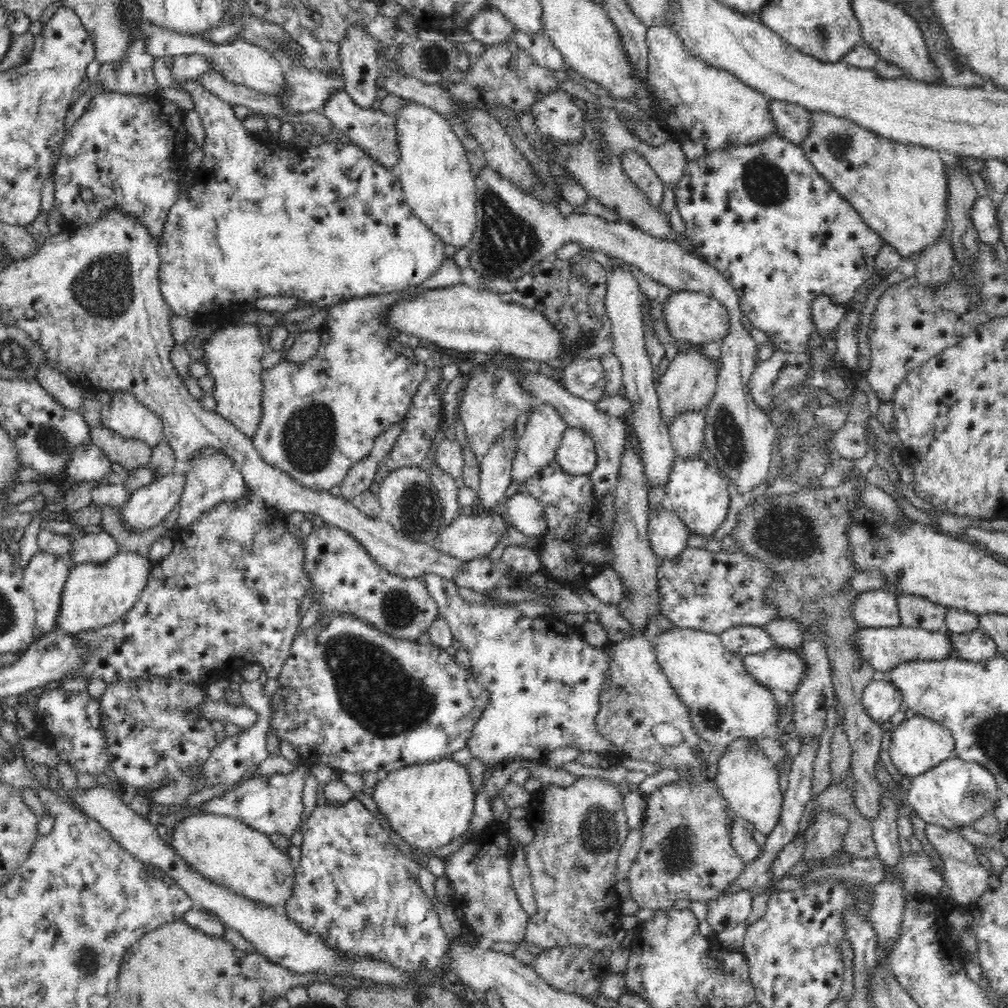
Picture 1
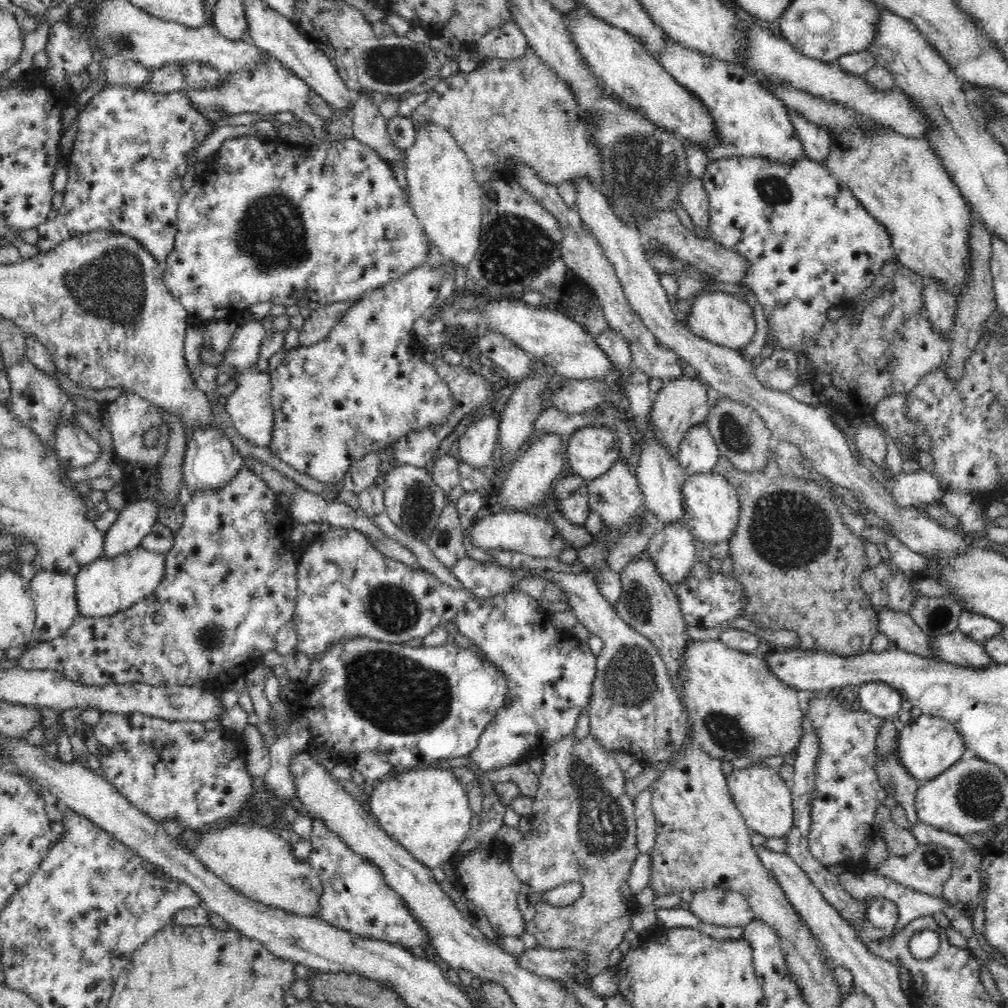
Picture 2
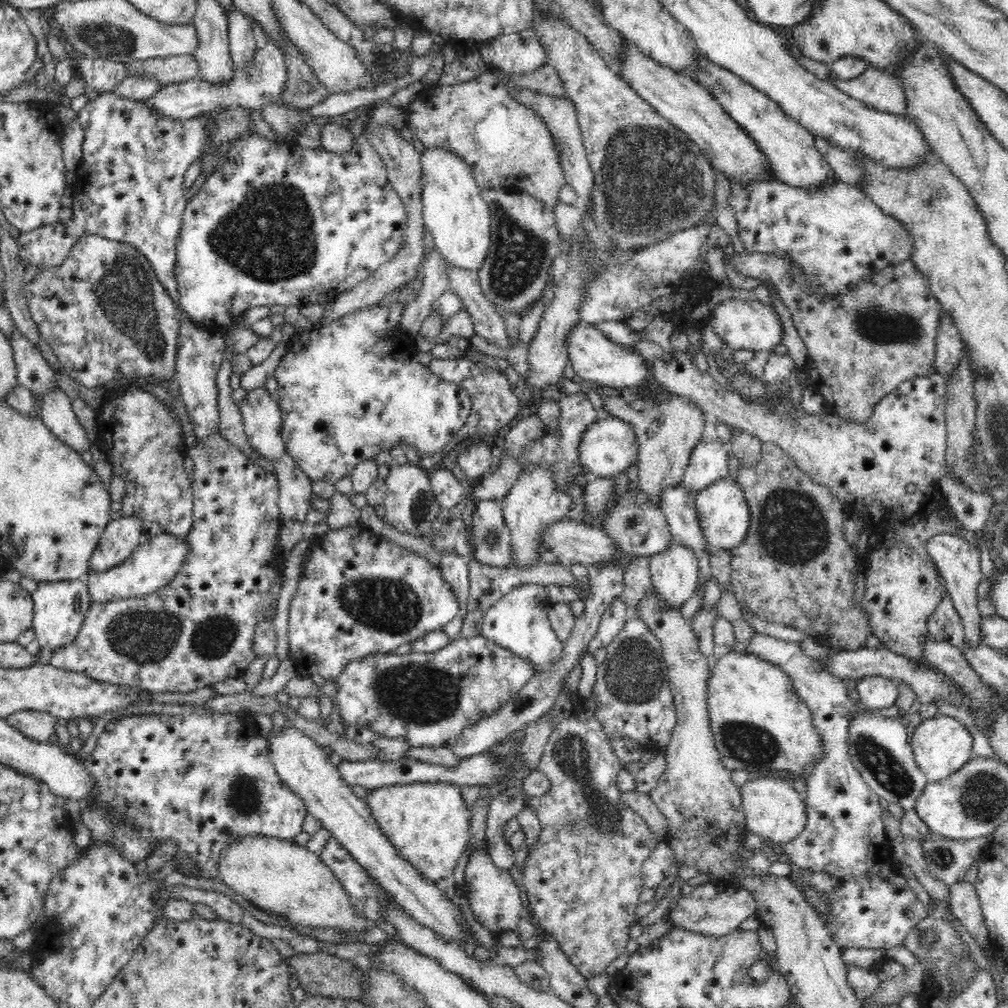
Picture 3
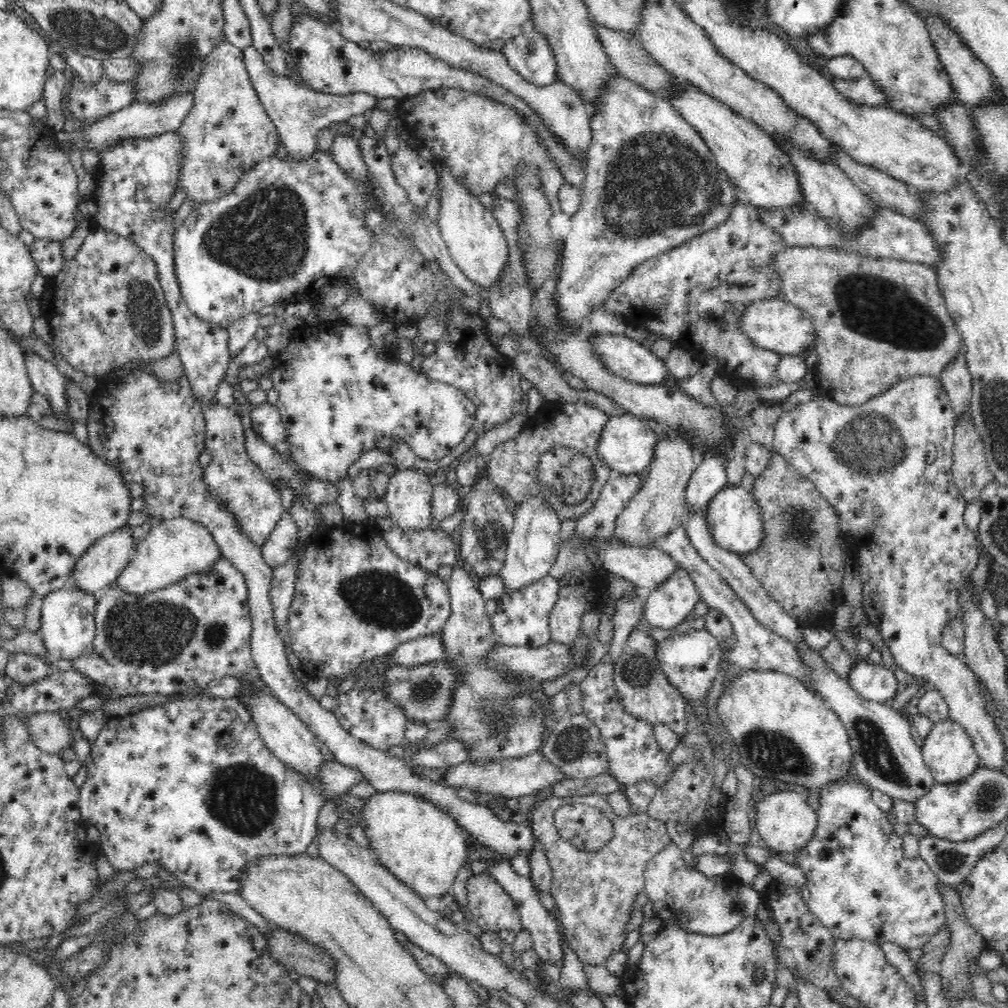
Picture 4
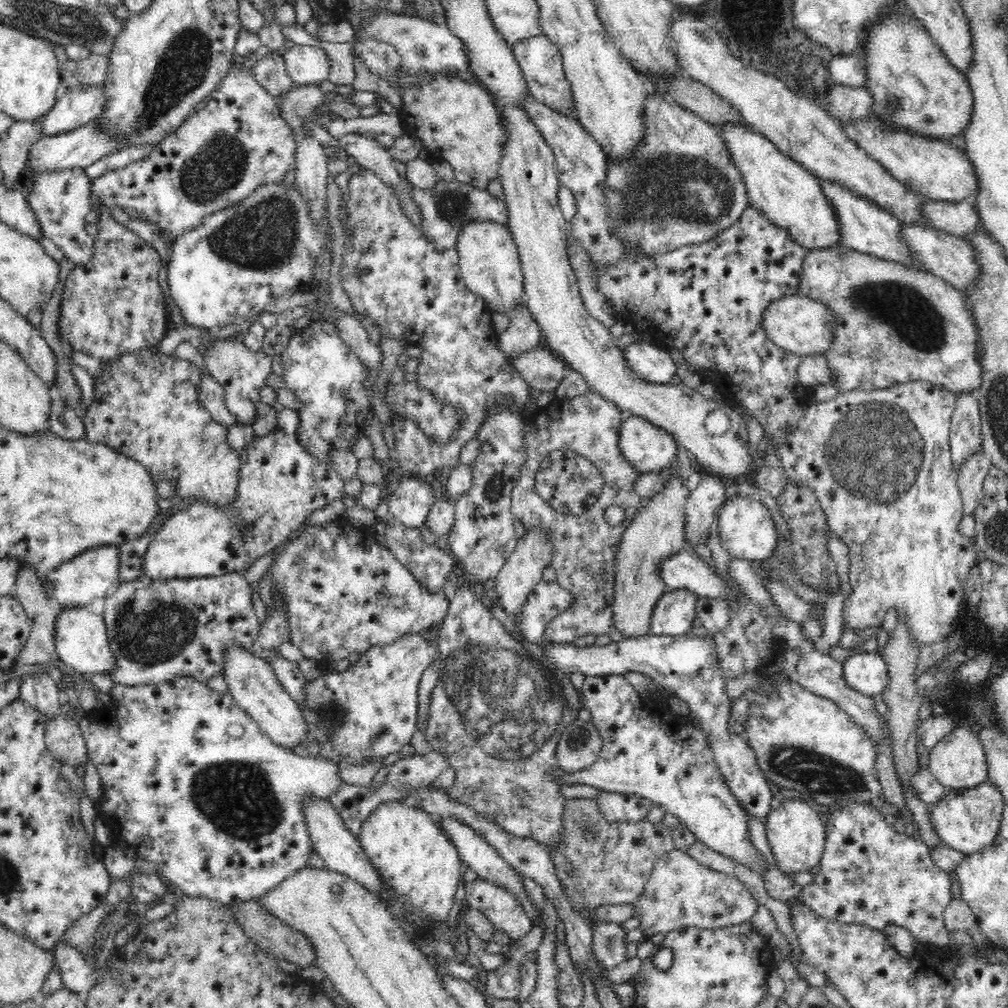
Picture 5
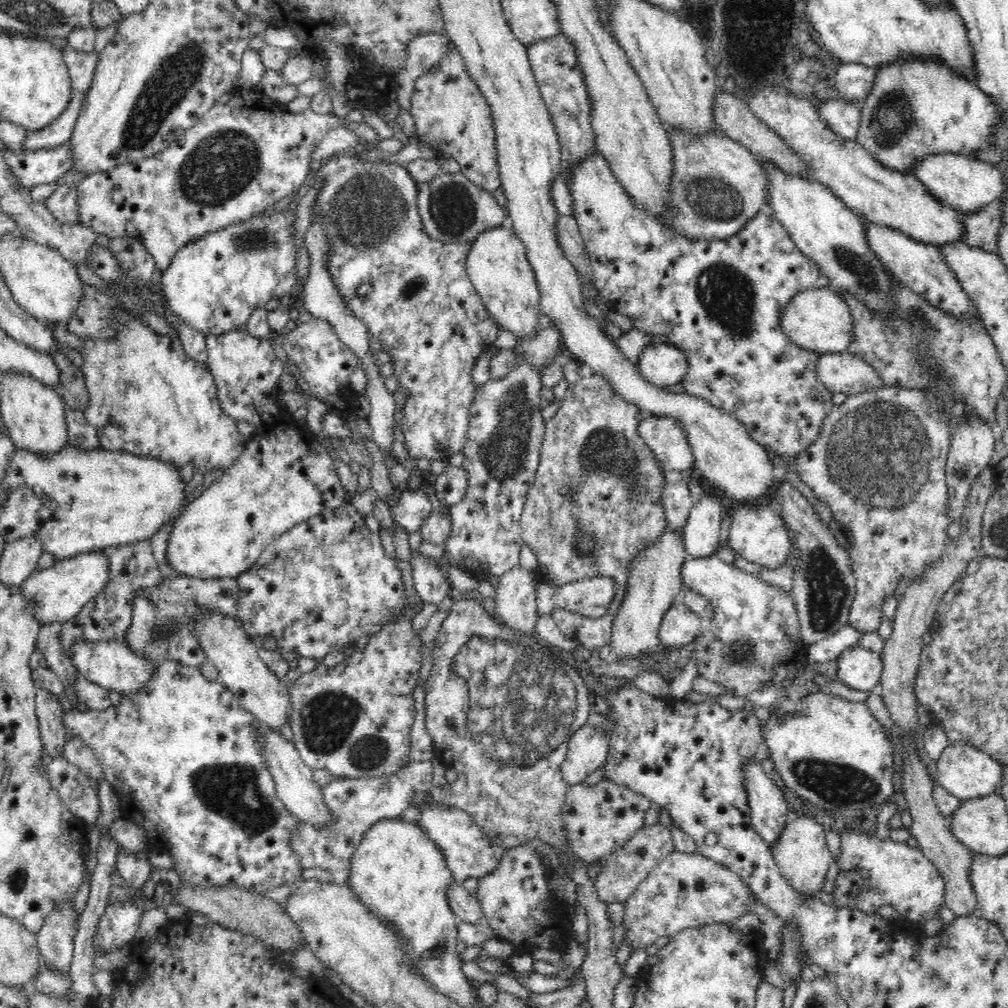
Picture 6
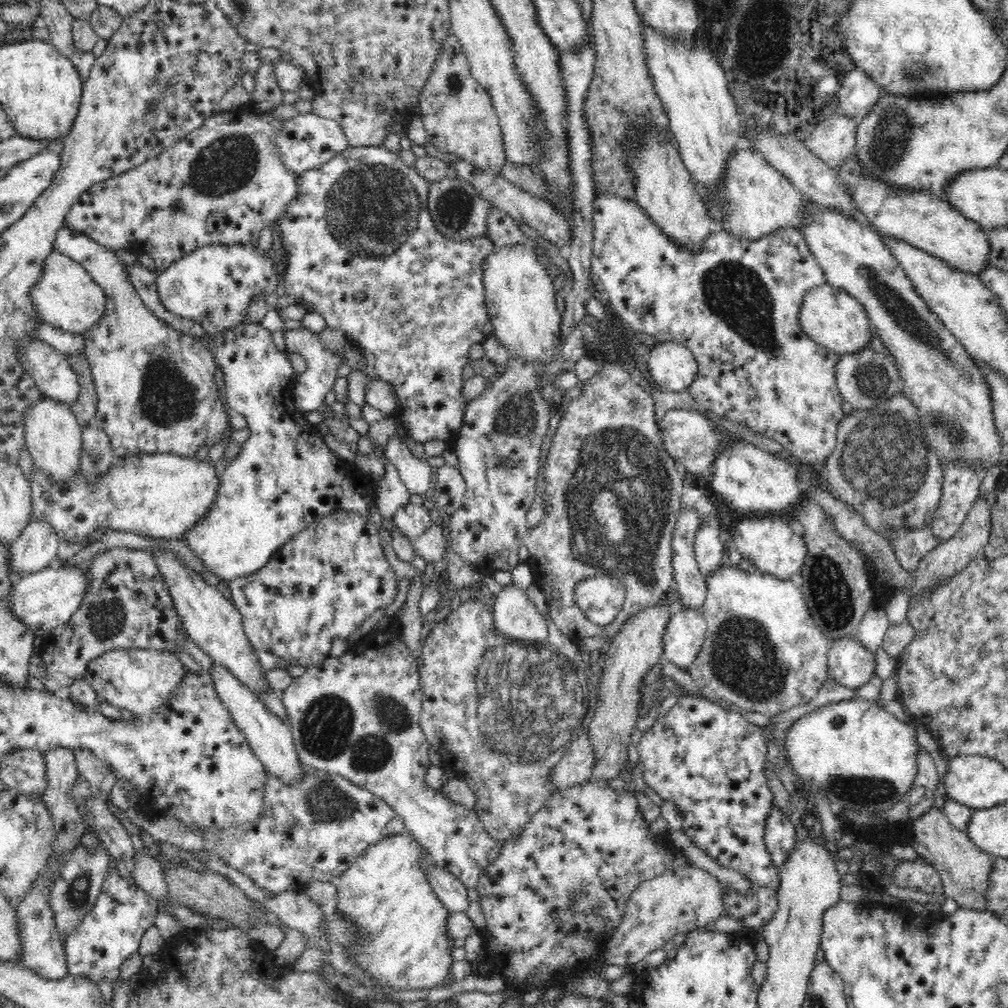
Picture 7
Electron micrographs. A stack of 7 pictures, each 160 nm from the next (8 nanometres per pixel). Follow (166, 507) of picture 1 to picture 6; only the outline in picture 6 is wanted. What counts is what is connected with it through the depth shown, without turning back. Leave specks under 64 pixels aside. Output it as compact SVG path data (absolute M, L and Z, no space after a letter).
M88 551L57 561L50 568L34 571L22 584L22 592L33 606L33 616L39 624L74 619L108 584L110 563L108 551Z

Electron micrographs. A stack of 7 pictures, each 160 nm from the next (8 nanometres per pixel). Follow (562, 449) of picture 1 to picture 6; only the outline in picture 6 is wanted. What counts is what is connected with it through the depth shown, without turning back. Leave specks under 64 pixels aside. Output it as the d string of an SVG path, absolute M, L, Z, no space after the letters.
M671 416L640 418L638 434L654 453L664 472L690 471L694 455L682 425Z

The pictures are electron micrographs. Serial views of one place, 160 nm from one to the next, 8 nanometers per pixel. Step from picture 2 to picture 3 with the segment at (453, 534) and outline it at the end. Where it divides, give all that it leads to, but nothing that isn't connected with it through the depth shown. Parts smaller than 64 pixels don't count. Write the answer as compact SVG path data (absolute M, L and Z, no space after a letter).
M442 551L440 557L440 570L445 581L450 583L452 591L457 595L460 604L458 616L463 618L468 614L466 604L470 598L469 562L471 557L461 557L452 551Z

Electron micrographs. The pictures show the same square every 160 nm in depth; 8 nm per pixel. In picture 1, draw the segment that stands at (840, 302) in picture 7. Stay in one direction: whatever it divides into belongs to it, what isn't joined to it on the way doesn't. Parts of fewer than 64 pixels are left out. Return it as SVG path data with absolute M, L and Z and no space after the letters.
M673 291L663 304L662 312L672 338L680 342L690 342L696 345L717 340L722 342L729 327L726 309L715 298L703 292Z

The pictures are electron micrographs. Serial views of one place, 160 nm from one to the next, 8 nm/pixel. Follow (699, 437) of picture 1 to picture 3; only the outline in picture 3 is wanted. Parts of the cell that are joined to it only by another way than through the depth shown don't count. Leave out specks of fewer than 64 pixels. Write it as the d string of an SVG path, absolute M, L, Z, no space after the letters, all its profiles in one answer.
M719 439L702 442L692 449L683 485L694 494L717 480L729 477L729 454L726 444Z

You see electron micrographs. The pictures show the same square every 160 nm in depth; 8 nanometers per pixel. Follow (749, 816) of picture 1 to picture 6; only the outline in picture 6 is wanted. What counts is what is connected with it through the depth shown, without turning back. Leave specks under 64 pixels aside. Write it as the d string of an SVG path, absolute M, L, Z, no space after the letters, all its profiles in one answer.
M799 813L791 815L786 821L778 840L771 845L776 864L779 866L783 878L796 889L798 893L804 893L806 897L816 898L817 890L821 890L826 880L826 872L830 863L834 862L832 852L826 845L826 833L822 829L822 822L813 813L800 816Z

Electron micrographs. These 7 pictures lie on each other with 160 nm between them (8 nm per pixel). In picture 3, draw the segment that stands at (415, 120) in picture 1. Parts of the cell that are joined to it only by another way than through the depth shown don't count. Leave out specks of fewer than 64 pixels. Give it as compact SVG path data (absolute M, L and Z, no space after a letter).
M428 148L421 154L422 204L425 230L430 232L435 249L448 264L466 271L482 268L490 252L491 216L482 199L470 166L444 148Z

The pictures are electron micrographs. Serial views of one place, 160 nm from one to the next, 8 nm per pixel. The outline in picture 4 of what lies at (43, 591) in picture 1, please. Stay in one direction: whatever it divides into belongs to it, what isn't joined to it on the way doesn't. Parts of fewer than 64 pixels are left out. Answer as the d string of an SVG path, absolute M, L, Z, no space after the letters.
M68 584L68 586L62 587L60 590L50 591L50 594L46 594L42 602L42 618L40 619L42 625L39 632L42 632L47 651L46 660L49 663L58 660L74 660L92 652L92 644L94 644L94 638L96 638L96 618L94 617L96 608L97 596L74 587L74 584Z

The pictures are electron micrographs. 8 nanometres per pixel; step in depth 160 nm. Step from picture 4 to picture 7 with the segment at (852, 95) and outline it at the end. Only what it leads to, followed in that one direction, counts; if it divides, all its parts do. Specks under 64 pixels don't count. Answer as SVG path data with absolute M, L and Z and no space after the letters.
M837 110L830 116L820 118L818 125L811 127L805 146L828 166L838 170L844 161L855 154L855 137L858 123L840 114Z

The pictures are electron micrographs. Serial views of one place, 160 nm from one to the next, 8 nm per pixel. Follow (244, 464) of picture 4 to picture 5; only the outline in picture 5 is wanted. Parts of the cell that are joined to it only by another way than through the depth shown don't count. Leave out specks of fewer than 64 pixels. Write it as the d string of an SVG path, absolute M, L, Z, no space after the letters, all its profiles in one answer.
M201 372L200 378L202 382L200 382L201 392L198 399L202 406L210 412L216 422L223 424L226 428L236 426L238 423L236 417L232 415L224 401L224 387L209 372L206 375Z

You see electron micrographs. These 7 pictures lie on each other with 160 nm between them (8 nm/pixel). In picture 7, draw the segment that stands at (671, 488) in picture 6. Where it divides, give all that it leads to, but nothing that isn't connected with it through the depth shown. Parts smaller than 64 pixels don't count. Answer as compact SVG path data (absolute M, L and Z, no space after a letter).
M682 509L673 528L673 575L680 593L681 608L701 611L707 600L707 581L700 573L694 539L701 523L693 509Z

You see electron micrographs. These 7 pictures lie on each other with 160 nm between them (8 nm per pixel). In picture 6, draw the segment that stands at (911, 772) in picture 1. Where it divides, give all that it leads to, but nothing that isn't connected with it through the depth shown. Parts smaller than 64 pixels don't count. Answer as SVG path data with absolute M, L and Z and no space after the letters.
M956 742L944 748L944 752L938 757L935 776L937 776L937 782L952 796L965 801L996 793L1002 782L1001 765L984 751L975 748L970 742Z

